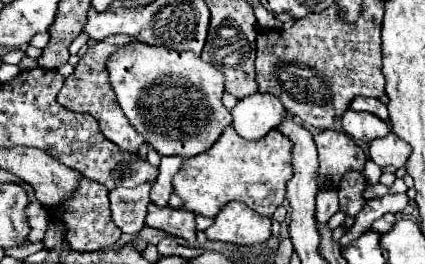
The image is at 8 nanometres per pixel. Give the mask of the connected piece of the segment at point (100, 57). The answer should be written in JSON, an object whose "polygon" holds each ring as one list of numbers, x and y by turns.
{"polygon":[[113,35,113,37,107,37,105,41,99,41,95,43,93,47,87,49,85,57,79,59,79,65,75,67,73,75,69,75,59,91,59,97,57,101,61,101,61,105,65,105,67,109,71,111,79,111,79,113,89,113,97,119,103,135,113,141,117,147,125,149,125,151,131,151,131,153,137,153,137,149,141,147,143,143,143,137,129,125,129,121,123,117,123,111,115,99,115,93,109,85,109,73,105,69,107,65,107,59,123,45,127,45,131,39,127,35]]}

